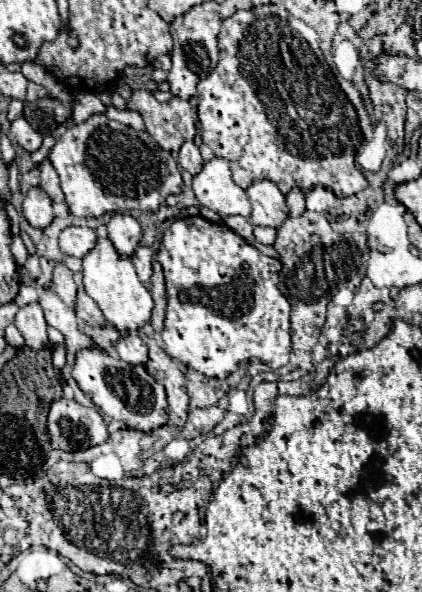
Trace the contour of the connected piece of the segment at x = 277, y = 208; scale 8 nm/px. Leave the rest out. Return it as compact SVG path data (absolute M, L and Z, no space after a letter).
M272 181L252 183L248 189L248 199L252 203L252 225L266 225L278 229L288 217L286 199Z

